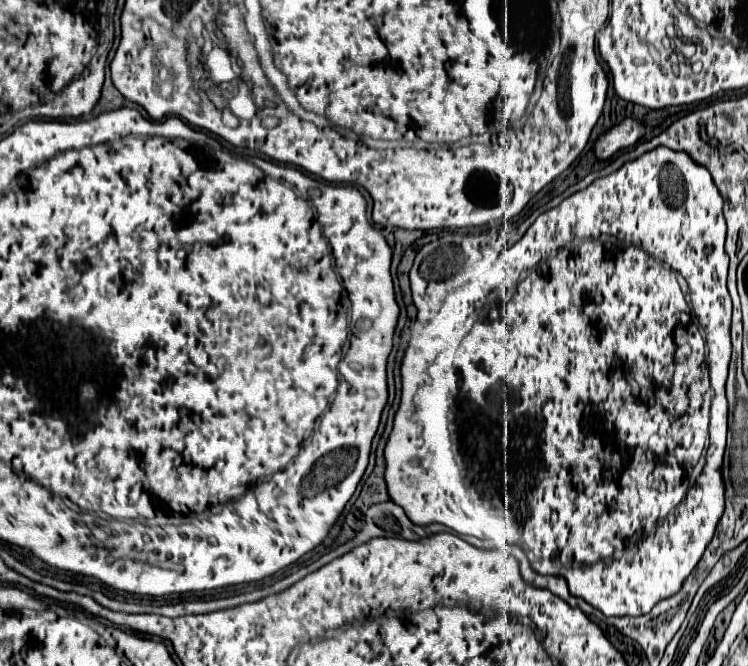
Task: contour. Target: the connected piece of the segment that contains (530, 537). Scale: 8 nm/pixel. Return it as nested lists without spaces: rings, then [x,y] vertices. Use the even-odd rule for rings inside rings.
[[[659,146],[643,154],[641,158],[623,164],[617,172],[595,180],[585,190],[575,192],[573,196],[565,198],[559,206],[543,212],[529,226],[525,236],[501,254],[503,270],[497,278],[499,282],[507,282],[505,286],[509,286],[511,278],[515,284],[515,278],[517,278],[517,286],[513,296],[499,308],[497,318],[493,316],[491,320],[475,318],[473,298],[481,300],[483,297],[463,297],[463,305],[456,304],[456,308],[447,306],[443,310],[441,308],[437,318],[425,324],[425,334],[411,334],[409,348],[401,364],[401,378],[403,378],[401,406],[395,414],[393,430],[385,446],[385,460],[387,460],[385,480],[389,488],[389,498],[395,504],[399,504],[415,524],[439,522],[459,534],[477,536],[485,540],[493,540],[493,530],[505,530],[505,526],[499,526],[499,522],[503,520],[499,516],[503,516],[501,514],[503,506],[507,506],[511,514],[511,522],[517,526],[517,532],[519,532],[517,542],[529,556],[533,570],[539,574],[565,576],[571,594],[583,598],[585,602],[601,610],[605,616],[643,616],[661,598],[669,598],[675,592],[679,592],[683,580],[691,574],[691,570],[701,560],[707,548],[707,542],[709,538],[713,538],[715,526],[725,508],[725,502],[723,502],[725,486],[721,478],[721,464],[723,464],[725,453],[725,436],[728,432],[728,402],[725,386],[732,353],[732,343],[729,338],[732,300],[727,292],[729,256],[725,254],[725,230],[727,226],[723,218],[723,198],[719,190],[715,188],[709,170],[695,164],[685,152],[673,152],[665,146]],[[669,268],[677,270],[685,278],[689,286],[689,294],[691,294],[689,306],[687,306],[685,294],[681,292]],[[605,318],[609,318],[609,342],[605,338]],[[697,322],[705,328],[705,338],[701,336]],[[455,334],[463,334],[457,348],[455,348]],[[415,396],[441,398],[437,400],[437,406],[441,406],[443,414],[439,412],[439,416],[443,422],[429,426],[427,422],[419,424],[413,418],[407,418],[407,412],[415,412]],[[703,452],[705,452],[705,466],[693,478],[693,470],[699,458],[703,456]],[[681,504],[683,504],[683,516],[671,518],[671,514],[679,512]]]

